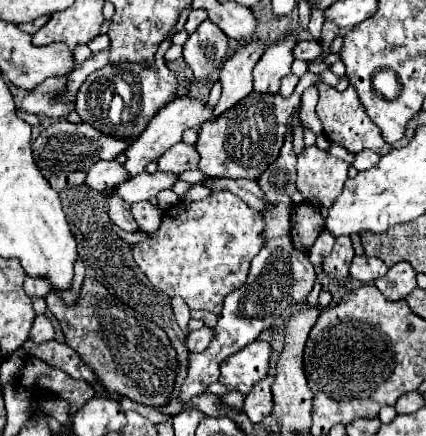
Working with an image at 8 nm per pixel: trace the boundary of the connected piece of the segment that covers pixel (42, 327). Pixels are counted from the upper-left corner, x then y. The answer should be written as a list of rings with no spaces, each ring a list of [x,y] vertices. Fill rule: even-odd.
[[[37,316],[35,322],[33,322],[33,326],[31,326],[29,340],[41,344],[41,342],[49,342],[49,340],[53,340],[53,334],[55,334],[55,330],[53,330],[51,320],[49,320],[47,316]]]

